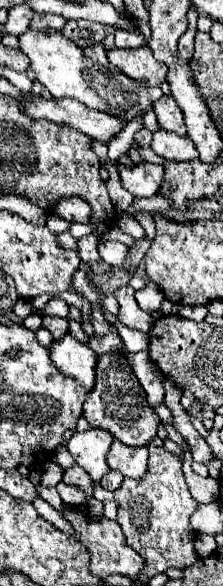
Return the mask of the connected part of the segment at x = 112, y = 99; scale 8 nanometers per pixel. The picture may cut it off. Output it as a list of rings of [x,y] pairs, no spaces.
[[[28,29],[22,37],[18,37],[18,49],[28,55],[30,69],[34,69],[36,79],[56,97],[72,97],[82,101],[90,109],[98,109],[110,115],[116,115],[124,121],[134,119],[138,113],[144,113],[154,101],[158,101],[164,93],[160,87],[134,87],[134,83],[112,69],[94,63],[94,59],[86,57],[80,47],[76,47],[70,39],[60,35],[60,31],[32,31]]]

